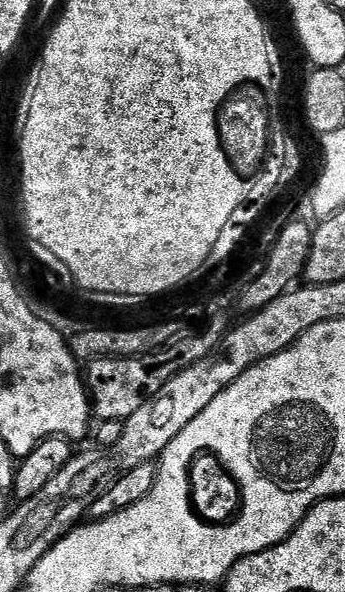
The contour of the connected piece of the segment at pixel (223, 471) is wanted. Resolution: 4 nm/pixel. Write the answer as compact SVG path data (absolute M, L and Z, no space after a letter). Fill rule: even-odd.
M201 445L190 453L190 461L186 461L185 492L190 517L202 529L234 529L246 517L246 486L242 486L239 472L231 466L224 451Z

